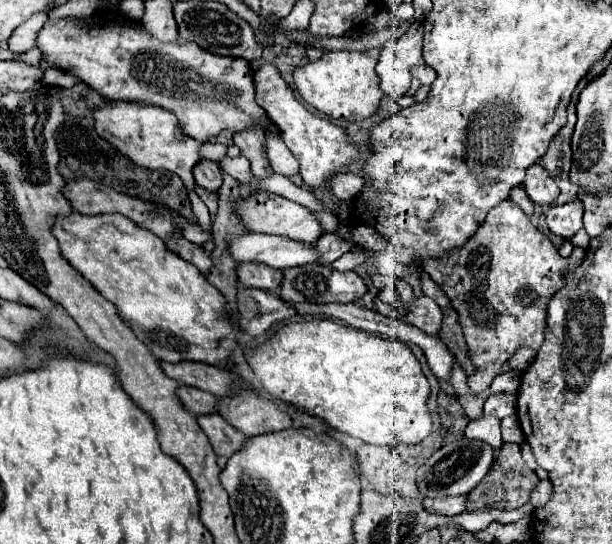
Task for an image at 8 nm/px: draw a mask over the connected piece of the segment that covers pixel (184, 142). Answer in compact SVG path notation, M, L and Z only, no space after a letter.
M110 100L110 102L104 102L104 106L98 106L98 110L94 110L94 124L96 124L96 132L134 164L150 170L168 170L172 174L178 174L189 193L188 198L198 224L204 230L211 232L212 223L208 208L193 190L195 180L192 176L192 168L200 160L200 152L198 152L200 142L180 132L180 124L172 112L162 110L160 106L150 106L146 102L112 102Z

